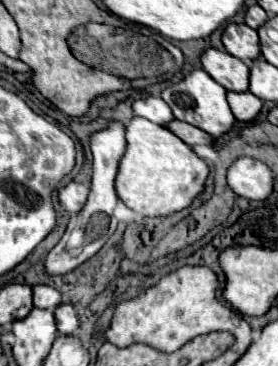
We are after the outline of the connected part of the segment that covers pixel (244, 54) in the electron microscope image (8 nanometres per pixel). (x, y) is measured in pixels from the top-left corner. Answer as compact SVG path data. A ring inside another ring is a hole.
M227 24L227 28L221 34L221 42L231 56L243 62L255 60L259 56L257 30L249 28L247 24Z

